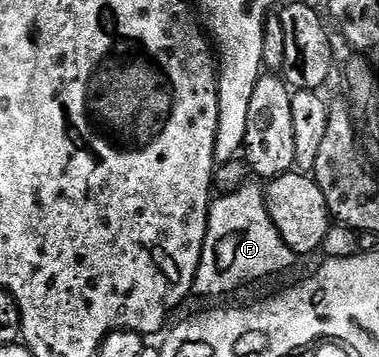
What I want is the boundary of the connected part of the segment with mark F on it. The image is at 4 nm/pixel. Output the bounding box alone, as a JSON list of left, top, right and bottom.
[193,186,296,293]

